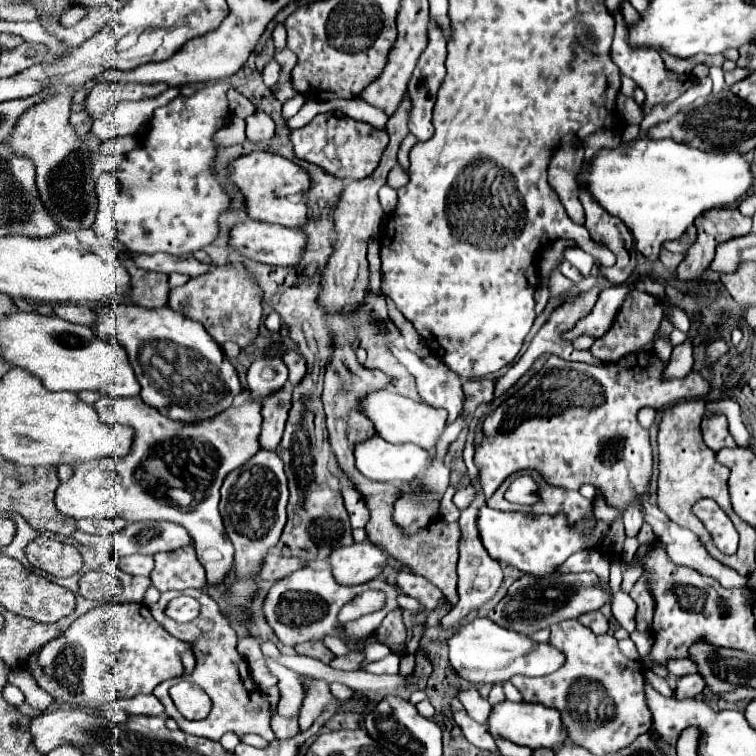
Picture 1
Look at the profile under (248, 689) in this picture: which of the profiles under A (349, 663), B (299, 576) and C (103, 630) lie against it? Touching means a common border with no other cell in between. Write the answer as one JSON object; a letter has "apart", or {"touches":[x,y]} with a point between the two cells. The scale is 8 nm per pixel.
{"A":"apart","B":"apart","C":{"touches":[168,632]}}

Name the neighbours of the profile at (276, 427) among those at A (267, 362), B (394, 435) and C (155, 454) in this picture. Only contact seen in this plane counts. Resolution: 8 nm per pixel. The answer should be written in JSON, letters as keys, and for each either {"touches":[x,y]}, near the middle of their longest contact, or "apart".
{"A":{"touches":[273,392]},"B":"apart","C":{"touches":[261,426]}}

